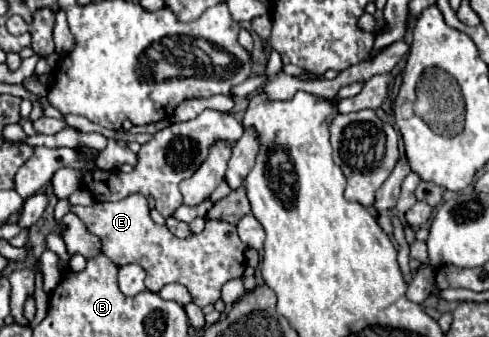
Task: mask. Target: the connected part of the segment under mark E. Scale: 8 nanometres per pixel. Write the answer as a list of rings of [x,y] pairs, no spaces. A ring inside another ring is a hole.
[[[132,194],[118,202],[96,202],[94,206],[72,206],[72,212],[84,222],[86,230],[100,238],[102,254],[106,254],[116,266],[124,264],[140,264],[146,270],[146,288],[150,292],[158,292],[162,286],[176,282],[188,288],[194,298],[194,304],[204,308],[214,304],[220,298],[220,288],[234,278],[242,278],[244,274],[244,250],[246,244],[238,238],[236,226],[224,220],[206,220],[206,228],[200,234],[190,234],[188,238],[174,236],[164,224],[156,224],[148,214],[148,204],[142,194]]]

